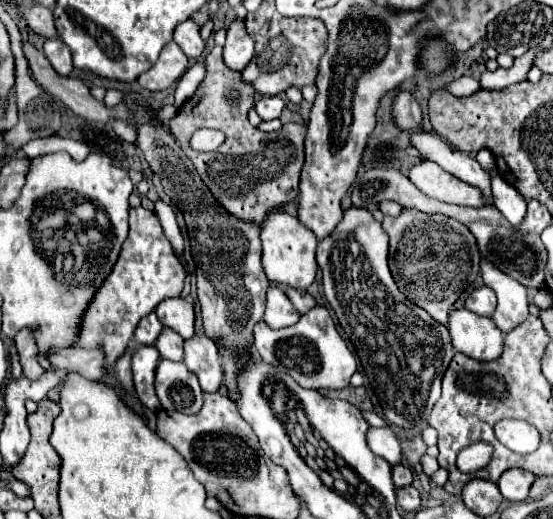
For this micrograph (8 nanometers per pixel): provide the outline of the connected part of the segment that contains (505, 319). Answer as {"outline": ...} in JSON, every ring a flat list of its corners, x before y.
{"outline":[[482,261,480,265,484,283,494,289,498,297,498,307,492,315,494,323,502,333,512,331,512,327,520,325,528,317,528,297,526,287,520,287,516,279,494,267,490,261]]}

